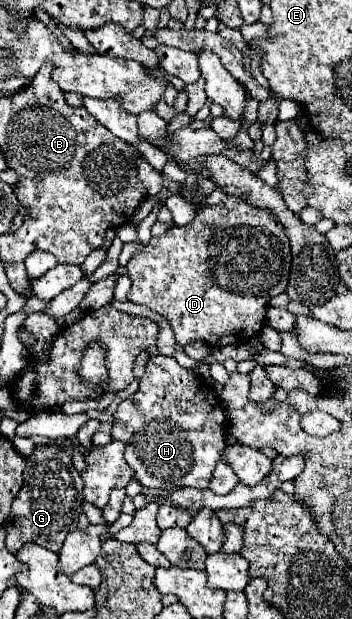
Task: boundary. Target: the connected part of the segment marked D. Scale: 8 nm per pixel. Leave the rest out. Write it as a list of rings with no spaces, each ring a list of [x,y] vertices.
[[[216,187],[208,197],[206,197],[206,203],[204,203],[204,209],[196,213],[196,217],[192,219],[192,223],[184,225],[184,227],[170,227],[164,235],[158,235],[158,237],[152,237],[148,243],[142,245],[142,251],[136,253],[126,269],[128,269],[128,277],[132,281],[132,289],[130,289],[130,295],[128,295],[128,301],[132,303],[138,303],[138,305],[146,305],[148,309],[160,313],[160,315],[166,315],[174,335],[176,335],[176,341],[180,345],[186,345],[190,341],[206,341],[210,345],[216,345],[216,347],[224,347],[224,345],[242,345],[254,337],[260,335],[260,327],[266,325],[266,305],[272,297],[280,295],[286,291],[286,285],[288,285],[288,275],[290,275],[290,261],[292,261],[292,255],[290,255],[290,241],[286,239],[286,235],[282,233],[282,225],[274,219],[274,215],[270,215],[270,211],[266,209],[258,209],[258,207],[250,207],[246,203],[246,199],[238,197],[238,195],[226,195],[220,187]]]

